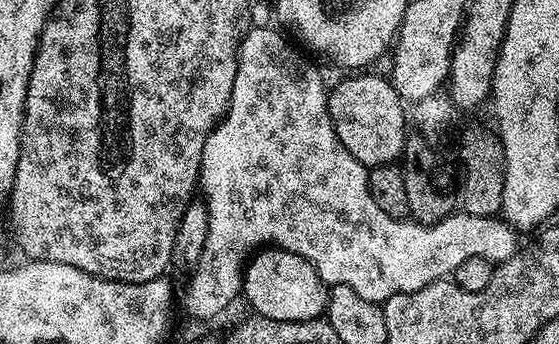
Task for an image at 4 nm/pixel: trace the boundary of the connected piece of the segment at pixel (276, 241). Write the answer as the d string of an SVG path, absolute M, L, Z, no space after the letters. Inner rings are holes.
M254 25L245 34L245 39L241 45L241 55L239 64L235 72L235 88L231 92L229 101L229 111L225 117L217 123L217 127L209 133L207 144L203 148L203 160L201 161L201 177L199 179L199 190L203 195L203 201L207 208L209 217L209 231L205 237L205 247L201 253L201 261L197 263L192 271L193 279L189 282L189 291L185 294L185 306L197 318L213 318L216 314L221 314L232 304L243 290L243 271L246 262L258 248L276 248L286 250L292 254L303 256L317 270L317 275L329 286L350 286L363 296L363 300L371 300L378 304L384 304L388 298L396 294L410 294L425 285L441 279L448 279L465 260L471 257L484 257L491 263L504 262L511 255L516 254L519 249L516 230L510 223L500 220L498 217L471 216L469 213L457 210L453 214L445 217L436 223L424 223L416 220L398 220L383 212L379 204L375 204L375 196L371 196L368 188L357 190L357 177L366 173L367 167L339 140L339 136L333 127L333 121L329 115L329 95L327 85L321 79L321 74L280 34L277 30L272 30L269 26Z

